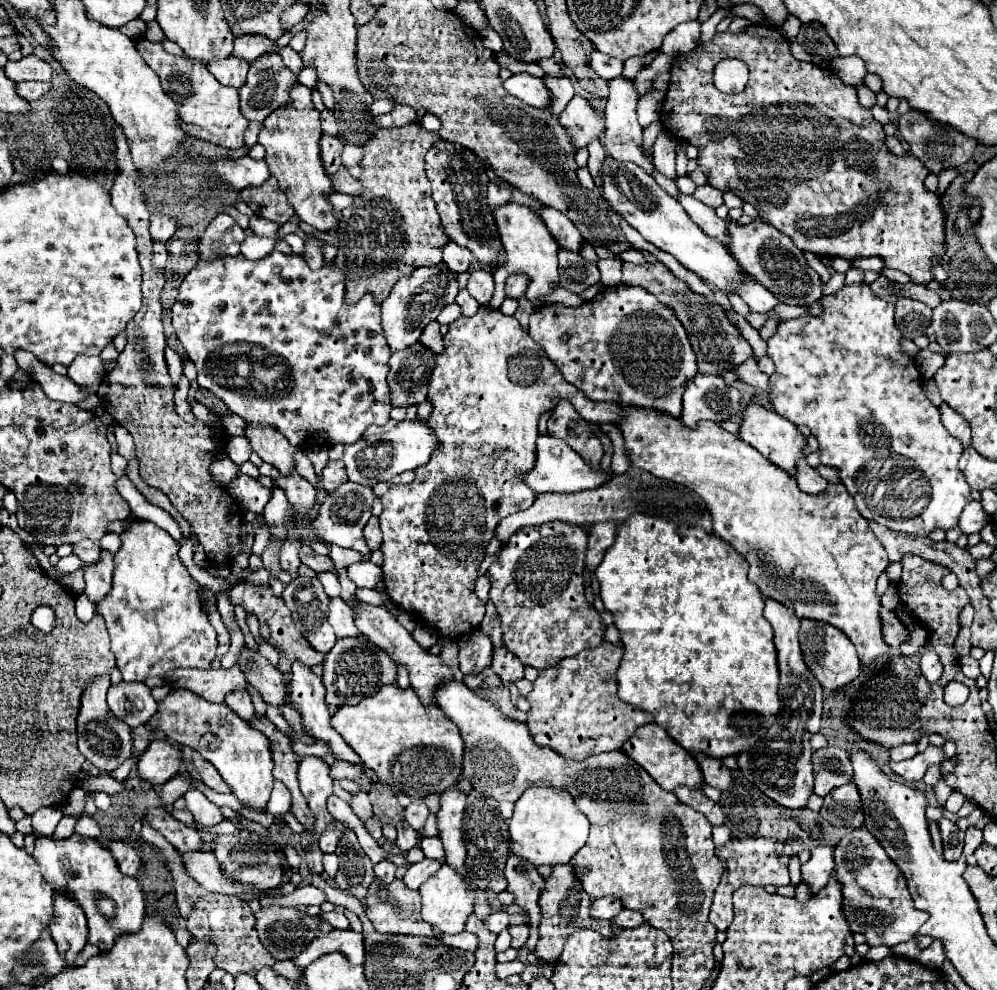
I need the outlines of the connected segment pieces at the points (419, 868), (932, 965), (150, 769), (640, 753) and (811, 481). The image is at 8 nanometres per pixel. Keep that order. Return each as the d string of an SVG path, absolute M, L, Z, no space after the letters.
M423 859L421 863L415 863L407 869L405 877L403 877L403 883L407 889L413 889L417 891L425 881L427 877L431 877L431 873L435 873L441 865L437 861L431 861L431 859Z
M933 941L927 949L923 949L917 957L917 961L929 969L941 969L945 957L943 957L943 947L939 945L939 941Z
M153 741L137 761L139 779L159 787L173 779L181 769L181 751L167 741Z
M651 723L651 725L641 725L621 747L621 751L633 759L637 765L641 765L665 791L673 791L679 785L687 785L689 789L703 789L703 775L699 773L699 765L695 765L693 755L689 755L679 743L671 741L667 737L665 729Z
M803 459L797 461L795 481L803 493L811 493L811 495L819 495L827 487L827 481L823 477L819 477L819 473L813 467L809 467Z

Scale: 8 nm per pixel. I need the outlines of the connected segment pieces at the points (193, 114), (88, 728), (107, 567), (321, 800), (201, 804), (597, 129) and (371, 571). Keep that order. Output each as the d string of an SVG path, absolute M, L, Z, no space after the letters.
M145 37L135 39L135 47L145 59L145 63L159 75L163 83L163 91L179 103L179 119L181 129L191 133L191 137L221 145L225 149L239 149L243 147L243 131L247 129L247 119L239 113L239 95L233 87L221 85L199 59L189 57L175 57L169 55L161 43L147 41Z
M93 677L87 687L83 689L81 695L81 707L79 707L79 715L77 715L77 735L79 735L79 751L83 753L83 757L87 761L91 761L95 767L99 767L101 771L115 771L125 759L131 757L131 747L133 747L133 737L131 737L131 729L127 723L119 721L111 709L107 707L105 695L107 689L111 685L109 677Z
M103 551L103 561L95 565L95 569L85 569L85 595L91 599L93 605L103 601L111 589L111 579L113 579L113 557L111 553Z
M305 757L299 763L299 787L303 797L309 803L309 809L313 811L317 823L314 825L313 831L302 832L301 845L303 849L308 849L311 841L320 839L323 831L327 827L327 823L333 819L331 813L327 811L327 797L333 793L333 779L329 777L329 767L321 757Z
M189 787L185 793L183 793L183 799L187 803L187 809L193 813L195 821L199 825L205 825L205 827L213 827L217 823L223 821L221 817L221 811L215 803L211 803L199 789L195 787Z
M573 97L567 109L561 113L559 123L567 129L573 151L585 147L591 139L603 135L603 115L587 105L583 97Z
M359 561L347 567L347 575L357 587L373 589L381 581L381 567L373 565L371 561Z

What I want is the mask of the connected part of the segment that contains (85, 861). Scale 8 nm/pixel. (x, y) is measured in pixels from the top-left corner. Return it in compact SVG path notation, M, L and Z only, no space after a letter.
M71 835L63 841L39 837L35 841L33 857L39 863L43 877L55 883L55 891L69 893L83 907L89 927L87 941L91 945L97 945L103 955L111 951L119 935L137 933L141 929L145 919L145 899L137 885L137 879L123 877L123 873L115 869L111 851L101 847L95 839L81 839L79 835Z

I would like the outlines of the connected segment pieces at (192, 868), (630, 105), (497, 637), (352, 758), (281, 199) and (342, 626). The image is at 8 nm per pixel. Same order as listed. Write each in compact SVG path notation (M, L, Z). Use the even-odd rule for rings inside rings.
M197 851L183 853L181 861L183 861L187 875L191 875L205 889L239 895L239 885L231 885L231 881L227 881L227 877L223 877L223 871L219 869L219 863L215 861L215 857L211 853L203 853L203 851L201 853L197 853Z
M617 77L609 81L611 85L611 97L607 99L605 107L605 135L603 135L603 145L607 153L619 161L631 161L639 165L647 175L653 175L655 167L651 165L651 155L647 149L643 149L643 137L641 137L641 125L637 123L635 117L635 107L637 107L637 93L633 81L625 81L623 77Z
M491 601L487 603L487 613L483 617L483 621L479 623L479 631L489 635L489 639L493 641L495 647L501 647L503 645L503 639L501 639L501 629L499 629L499 617L495 613L495 607L491 605Z
M295 661L295 663L293 663L293 667L291 667L289 701L297 707L297 711L299 711L299 715L301 715L301 727L303 727L303 731L305 731L309 737L323 741L323 743L331 749L331 753L333 753L333 757L335 757L335 759L339 759L339 761L347 761L347 763L351 763L351 765L361 767L359 779L355 779L355 783L357 783L357 787L359 787L359 791L369 793L369 789L371 789L371 785L373 785L373 781L375 781L375 779L367 773L367 769L365 769L363 761L359 759L359 755L357 755L353 749L349 749L349 745L343 741L343 737L341 737L335 729L331 729L331 725L329 725L331 715L329 715L329 707L327 707L327 703L325 703L325 687L323 687L323 683L321 683L321 677L313 675L309 667L299 665L297 661Z
M275 177L267 179L259 187L243 189L241 197L255 211L255 215L259 215L263 219L269 219L269 221L273 221L277 225L287 223L295 215L293 207L287 205L285 195L279 191L279 185L277 185Z
M329 597L329 615L327 615L335 635L341 637L357 637L359 631L355 627L355 619L351 617L351 607L341 597Z

